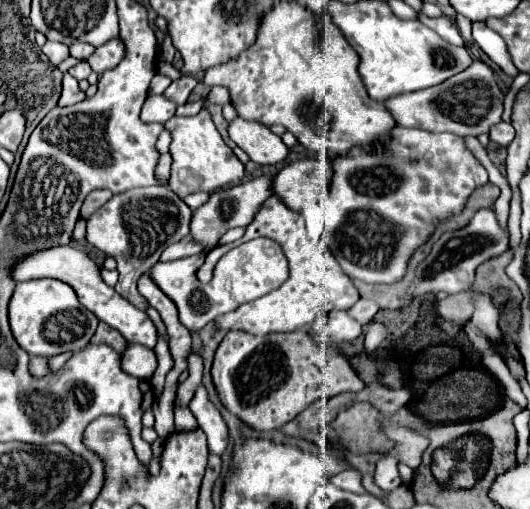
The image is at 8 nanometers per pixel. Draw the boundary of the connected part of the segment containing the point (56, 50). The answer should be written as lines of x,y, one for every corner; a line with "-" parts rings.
45,42
43,52
51,60
53,66
59,66
65,58
69,58
69,46
61,44
61,42

